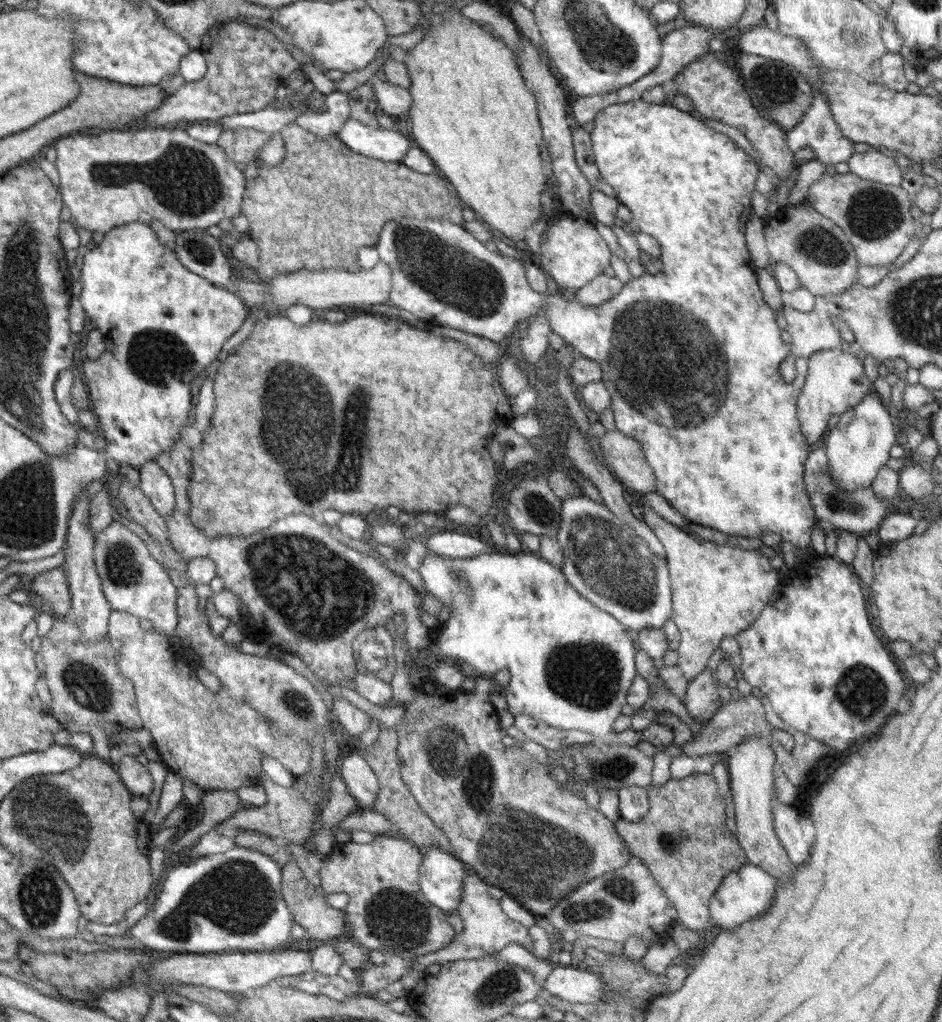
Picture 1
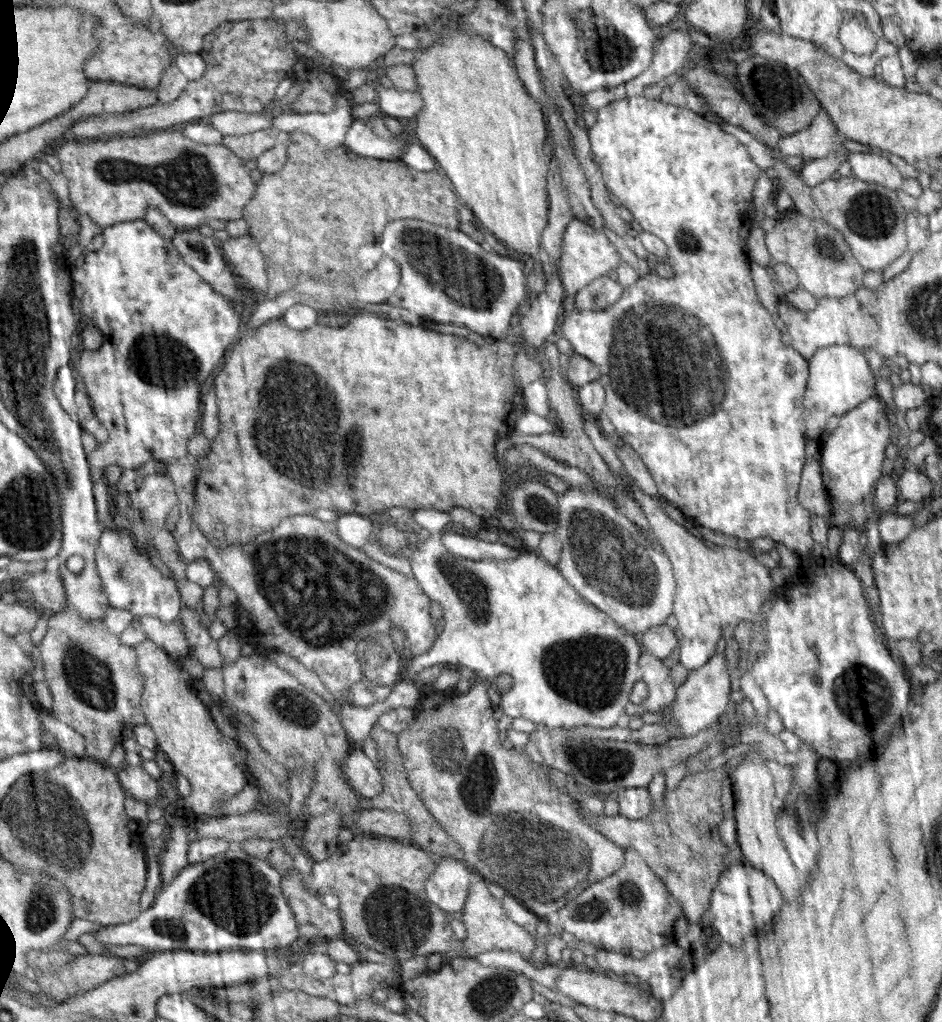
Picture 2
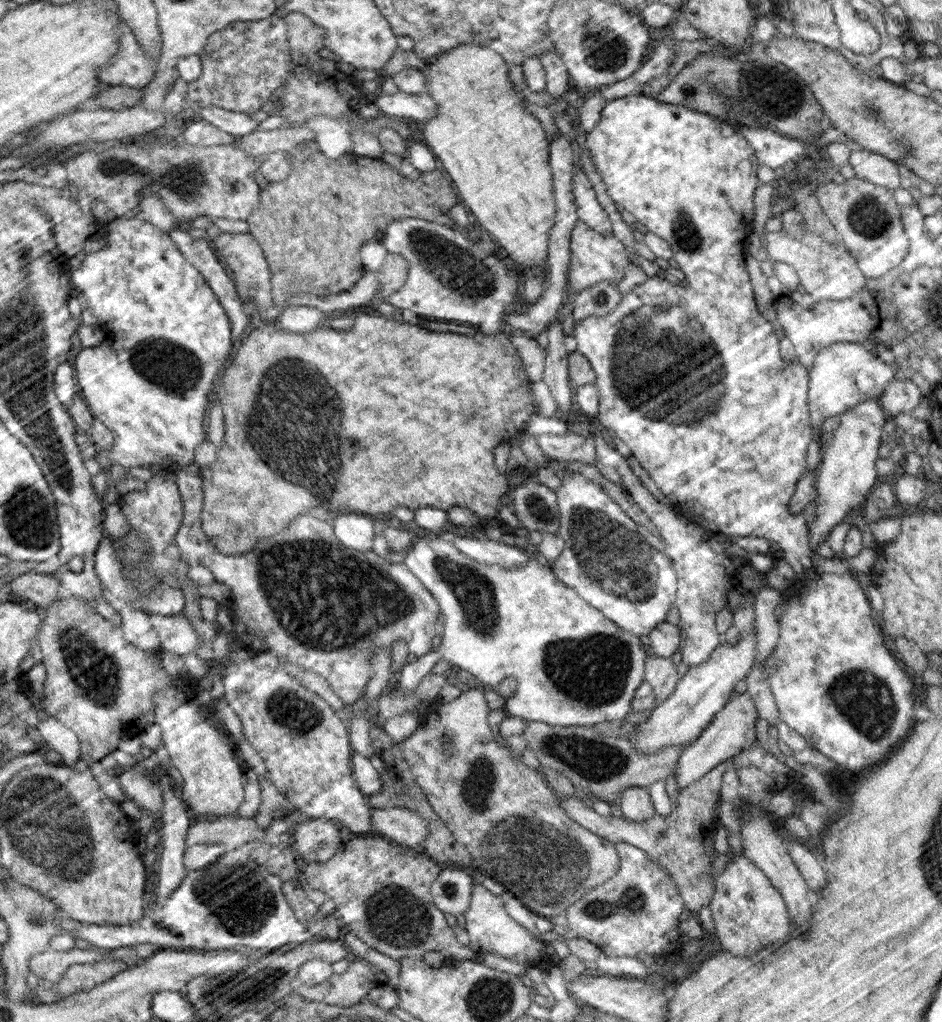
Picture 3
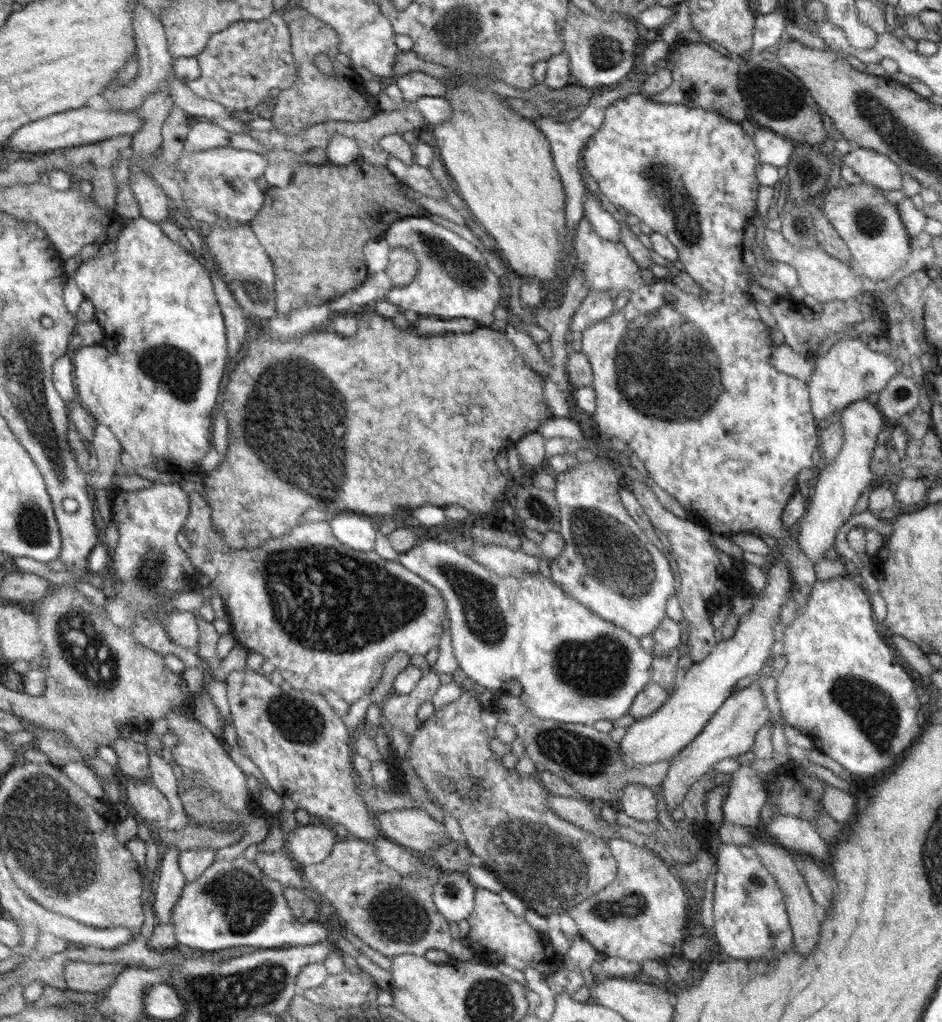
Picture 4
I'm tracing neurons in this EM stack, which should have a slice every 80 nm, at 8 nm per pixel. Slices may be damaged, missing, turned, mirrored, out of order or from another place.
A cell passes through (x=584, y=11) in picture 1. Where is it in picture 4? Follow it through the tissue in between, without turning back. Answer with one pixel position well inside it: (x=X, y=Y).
(x=601, y=53)

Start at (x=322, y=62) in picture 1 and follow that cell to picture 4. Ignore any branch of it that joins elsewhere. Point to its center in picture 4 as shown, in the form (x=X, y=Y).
(x=366, y=35)

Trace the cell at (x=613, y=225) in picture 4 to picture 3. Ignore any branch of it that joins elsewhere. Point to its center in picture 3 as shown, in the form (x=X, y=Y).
(x=589, y=208)

